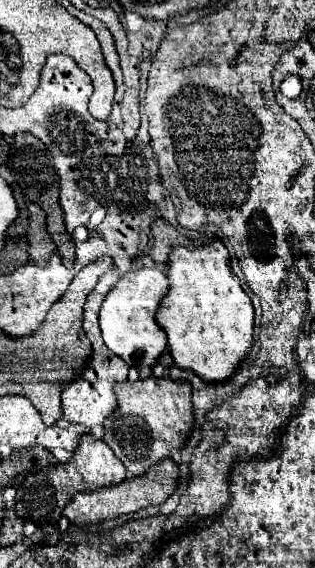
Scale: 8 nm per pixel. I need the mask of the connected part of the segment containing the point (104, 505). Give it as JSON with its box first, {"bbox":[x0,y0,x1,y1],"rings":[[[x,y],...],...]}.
{"bbox":[63,457,179,525],"rings":[[[171,457],[161,459],[147,473],[143,473],[139,477],[125,479],[121,485],[107,485],[107,487],[89,491],[89,493],[77,493],[71,499],[71,503],[63,509],[63,515],[75,525],[87,525],[87,523],[99,523],[103,519],[131,515],[131,513],[135,513],[139,509],[145,509],[149,505],[161,505],[175,491],[177,475],[179,475],[177,463]]]}

